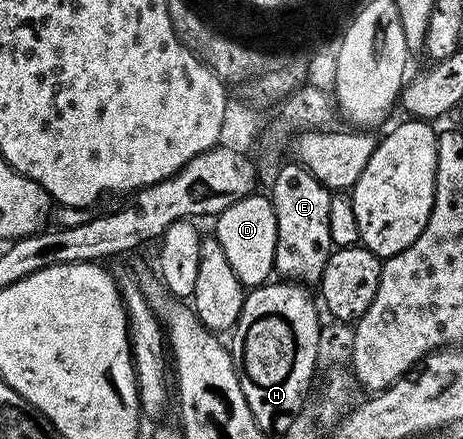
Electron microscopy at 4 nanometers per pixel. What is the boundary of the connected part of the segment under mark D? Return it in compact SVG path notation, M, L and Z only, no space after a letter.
M261 192L248 194L243 200L235 200L231 208L216 215L215 236L223 248L227 261L235 276L239 276L242 286L252 288L268 283L274 277L275 246L277 244L277 225L275 208L268 197Z

